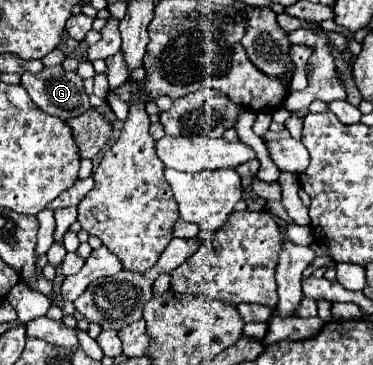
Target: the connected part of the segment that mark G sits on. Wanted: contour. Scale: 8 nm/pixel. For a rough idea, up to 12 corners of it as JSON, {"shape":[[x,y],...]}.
{"shape":[[61,65],[21,85],[41,111],[63,121],[91,107],[77,73]]}

